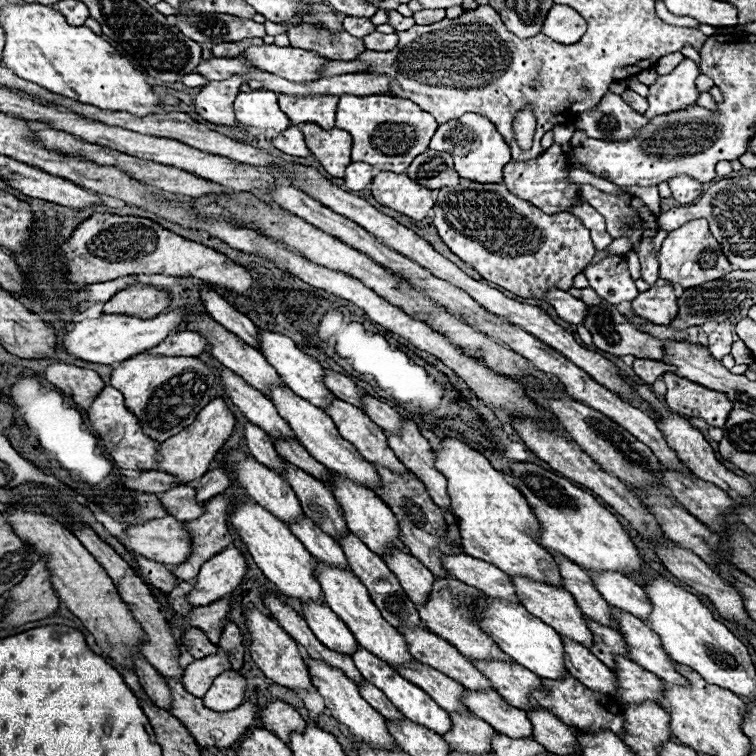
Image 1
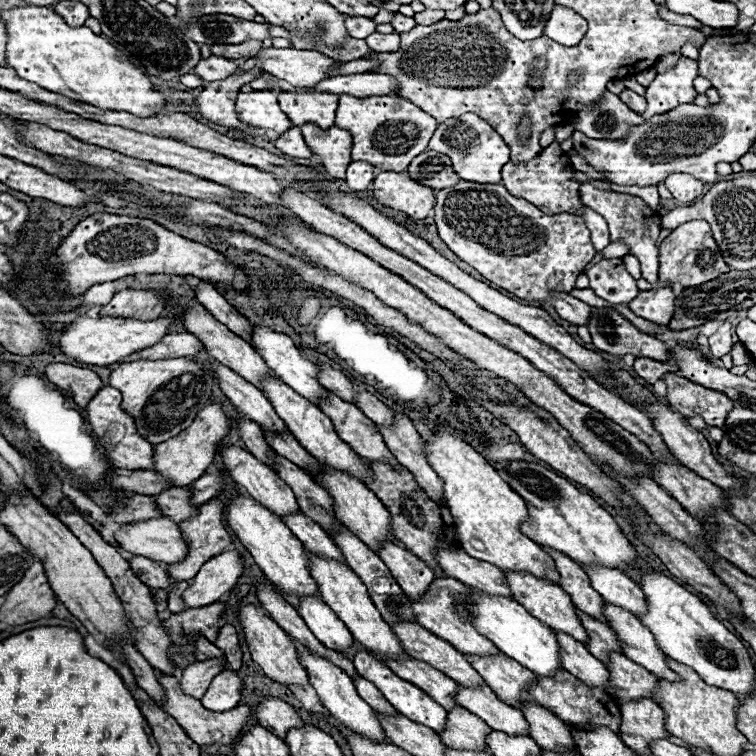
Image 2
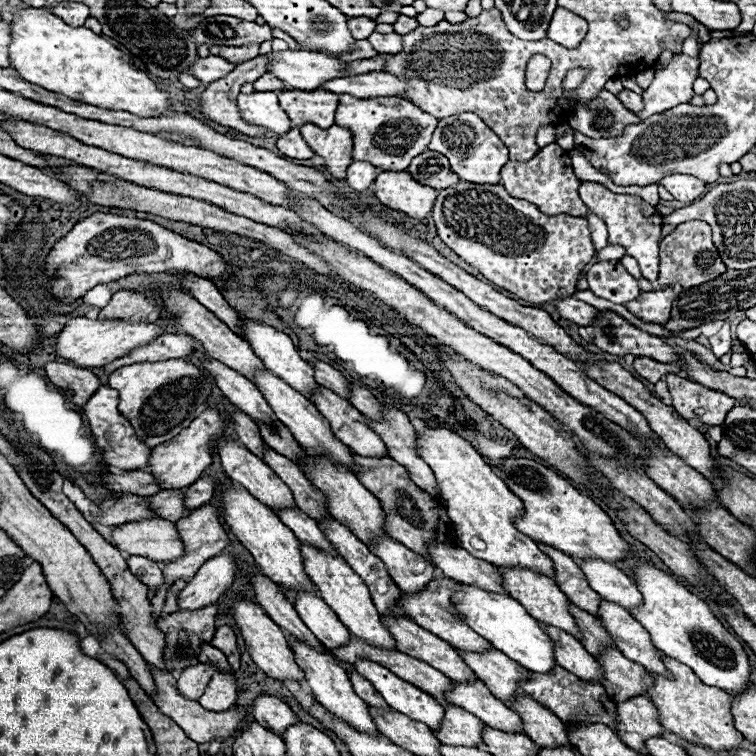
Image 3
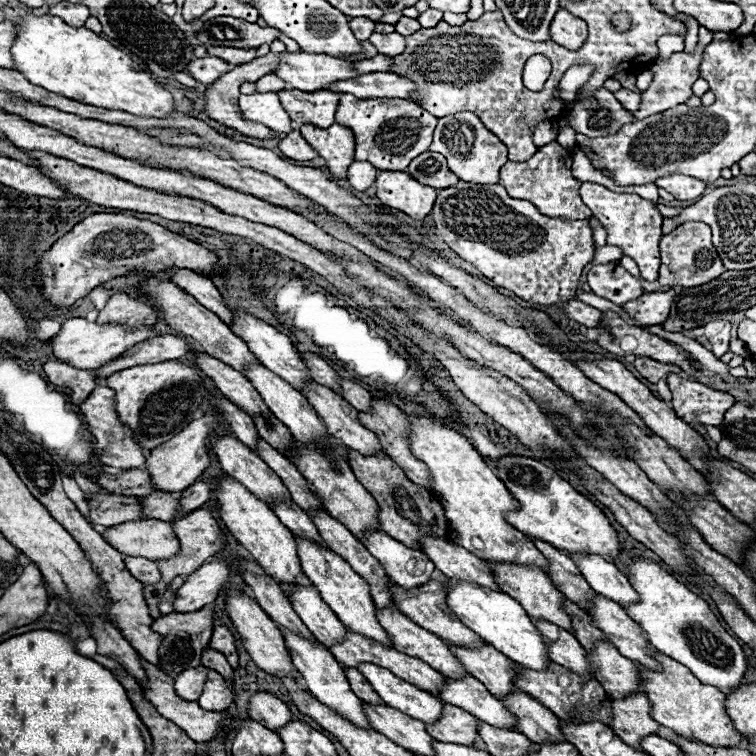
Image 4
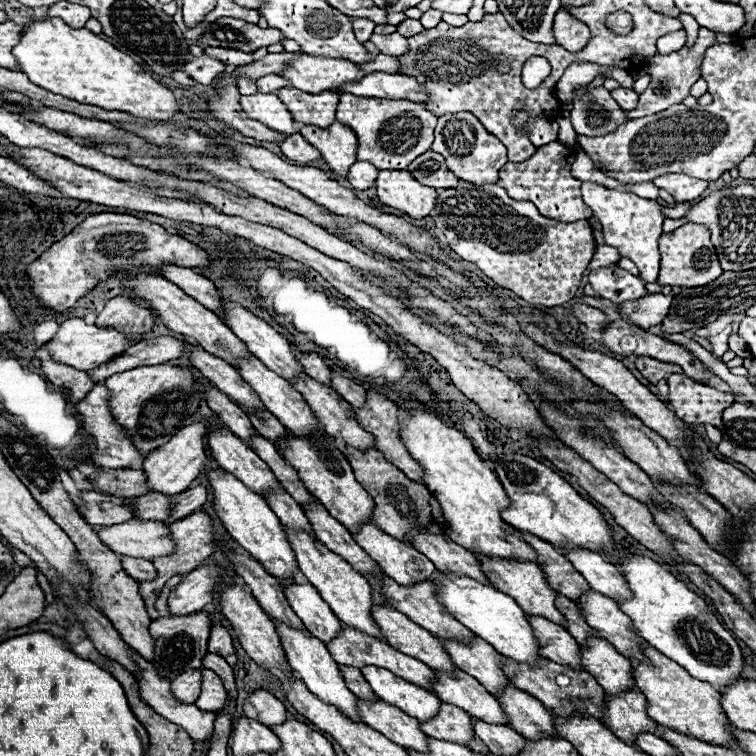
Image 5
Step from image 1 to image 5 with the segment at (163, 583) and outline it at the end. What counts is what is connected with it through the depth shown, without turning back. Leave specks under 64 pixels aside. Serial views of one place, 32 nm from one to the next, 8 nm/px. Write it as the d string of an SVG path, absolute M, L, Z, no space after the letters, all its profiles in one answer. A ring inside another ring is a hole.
M122 556L120 560L122 560L128 576L132 576L140 582L142 580L156 580L156 568L152 562L144 560L144 558L130 558L130 556Z

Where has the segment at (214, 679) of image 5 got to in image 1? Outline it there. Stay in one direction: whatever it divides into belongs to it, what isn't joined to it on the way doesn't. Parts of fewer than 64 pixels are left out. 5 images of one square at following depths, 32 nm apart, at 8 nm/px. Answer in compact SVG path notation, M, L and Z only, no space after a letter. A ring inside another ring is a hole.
M228 670L212 682L204 696L204 704L216 712L230 712L244 704L244 692L246 678L236 670Z

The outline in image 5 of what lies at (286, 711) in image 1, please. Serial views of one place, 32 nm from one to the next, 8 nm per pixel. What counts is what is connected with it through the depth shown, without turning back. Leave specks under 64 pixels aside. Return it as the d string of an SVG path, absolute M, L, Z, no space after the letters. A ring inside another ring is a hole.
M256 690L254 694L248 696L246 704L244 704L244 714L252 720L258 720L264 726L280 726L284 724L284 720L288 720L288 712L284 708L284 704L272 696L266 690Z

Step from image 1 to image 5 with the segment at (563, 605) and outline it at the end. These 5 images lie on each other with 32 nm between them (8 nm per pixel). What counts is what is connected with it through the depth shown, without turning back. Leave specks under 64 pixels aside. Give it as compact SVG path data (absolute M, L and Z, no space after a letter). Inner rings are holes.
M478 556L478 560L484 562L484 572L490 576L492 584L500 592L512 596L520 604L520 608L524 608L524 612L528 612L532 616L542 616L542 618L552 620L554 624L560 624L564 628L568 626L564 614L560 614L558 608L556 608L558 592L546 582L546 578L544 578L542 570L538 568L538 564L520 564L518 560L488 560L484 556Z

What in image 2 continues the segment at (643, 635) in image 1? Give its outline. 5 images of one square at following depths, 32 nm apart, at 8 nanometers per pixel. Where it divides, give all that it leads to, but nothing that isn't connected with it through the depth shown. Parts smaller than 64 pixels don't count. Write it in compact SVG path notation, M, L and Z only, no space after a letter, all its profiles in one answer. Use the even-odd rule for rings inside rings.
M606 604L608 626L618 634L624 656L632 662L644 666L648 672L664 678L668 682L680 682L680 676L670 670L668 656L658 648L654 634L630 612Z

